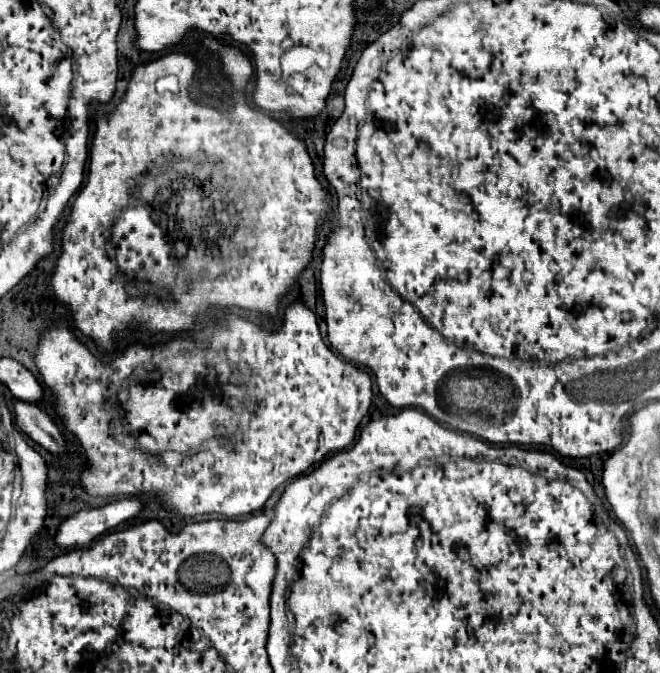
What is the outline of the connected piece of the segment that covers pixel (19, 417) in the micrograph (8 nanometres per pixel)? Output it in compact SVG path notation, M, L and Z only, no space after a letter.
M14 400L14 418L16 426L28 434L34 442L50 450L52 454L62 454L66 450L66 440L56 426L56 422L42 412L36 404L28 404L22 400Z

